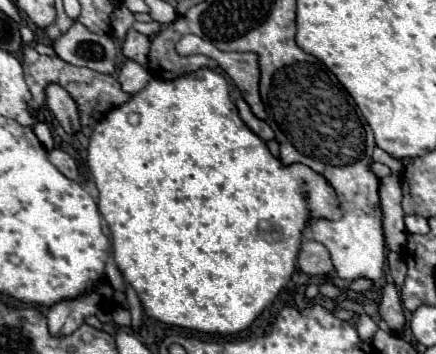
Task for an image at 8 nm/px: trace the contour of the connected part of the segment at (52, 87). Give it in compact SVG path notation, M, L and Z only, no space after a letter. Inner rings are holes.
M48 84L46 86L46 106L52 110L56 120L62 124L62 128L68 134L76 134L80 130L80 120L78 120L78 108L72 100L72 96L58 84Z

